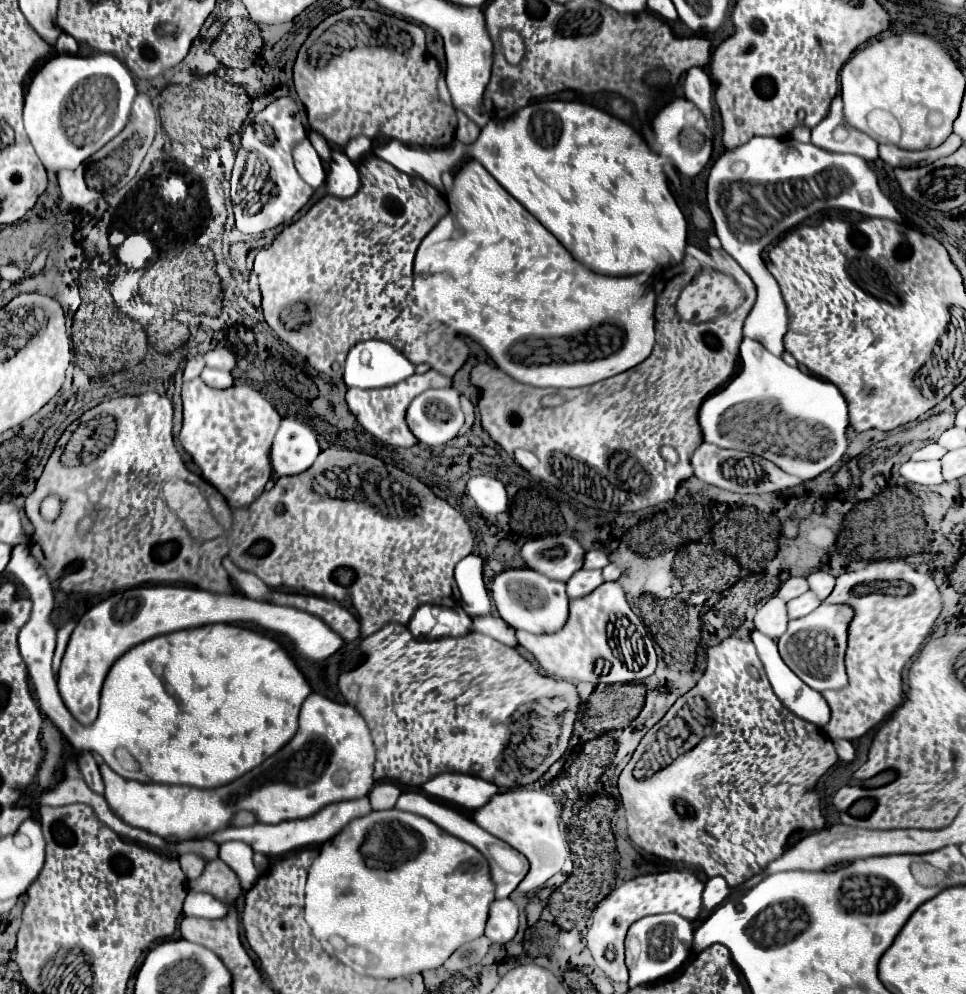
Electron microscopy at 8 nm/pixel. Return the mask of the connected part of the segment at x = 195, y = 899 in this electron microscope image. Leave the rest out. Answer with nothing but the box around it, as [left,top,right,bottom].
[184,890,228,918]

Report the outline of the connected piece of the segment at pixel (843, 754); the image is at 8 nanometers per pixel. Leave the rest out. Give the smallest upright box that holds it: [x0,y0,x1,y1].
[834,740,856,762]

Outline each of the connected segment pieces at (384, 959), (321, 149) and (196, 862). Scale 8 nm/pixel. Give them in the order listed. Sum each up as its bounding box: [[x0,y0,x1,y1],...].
[[304,810,494,978],[310,132,330,160],[178,854,206,880]]

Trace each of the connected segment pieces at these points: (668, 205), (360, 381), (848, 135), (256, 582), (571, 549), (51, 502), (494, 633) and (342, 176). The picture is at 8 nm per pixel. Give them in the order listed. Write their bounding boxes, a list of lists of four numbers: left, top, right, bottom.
[[374,100,686,276],[344,340,416,388],[812,98,880,162],[222,558,272,602],[520,534,584,582],[42,496,60,520],[474,616,516,646],[326,148,358,198]]

